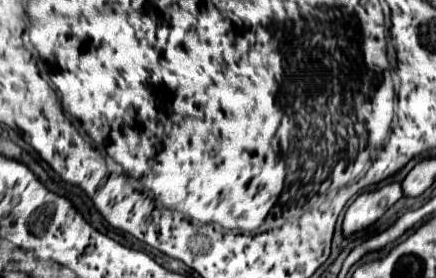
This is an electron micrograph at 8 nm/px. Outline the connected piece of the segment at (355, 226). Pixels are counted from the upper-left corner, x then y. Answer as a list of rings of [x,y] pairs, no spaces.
[[[398,182],[360,194],[352,202],[352,206],[346,210],[346,216],[342,222],[342,236],[350,238],[358,232],[368,230],[378,218],[382,218],[386,214],[386,210],[394,202],[400,200],[400,196],[402,196],[402,188]]]

